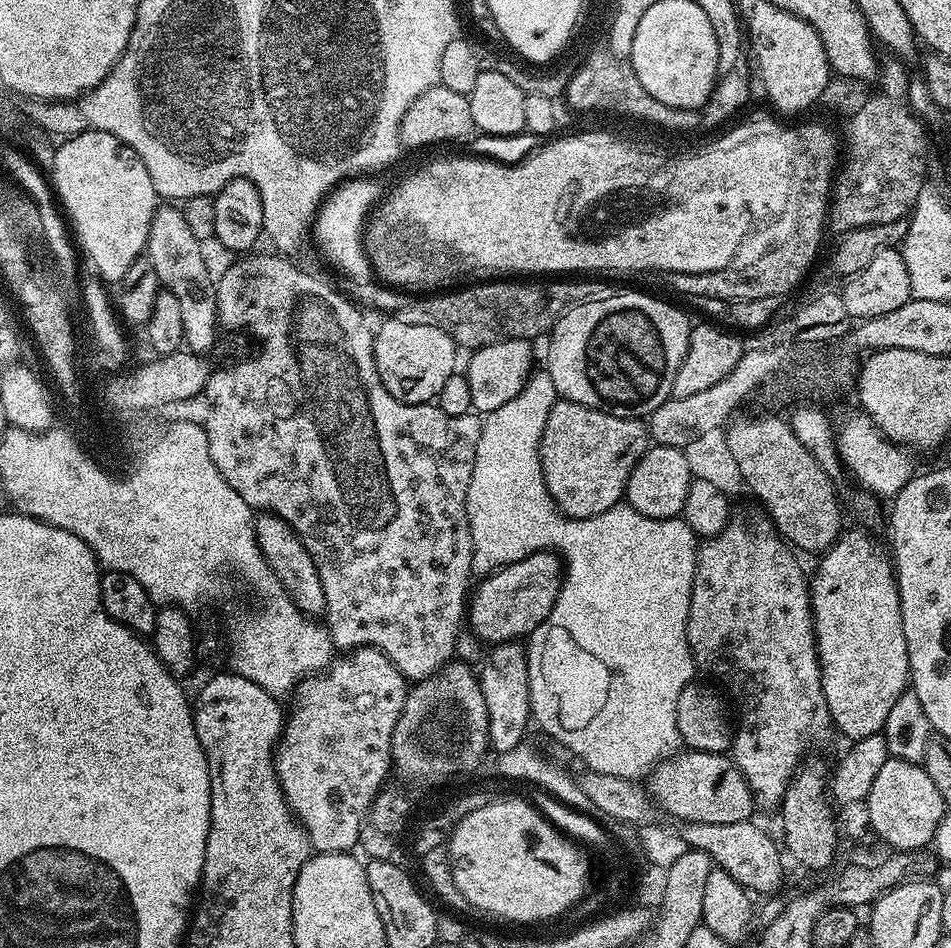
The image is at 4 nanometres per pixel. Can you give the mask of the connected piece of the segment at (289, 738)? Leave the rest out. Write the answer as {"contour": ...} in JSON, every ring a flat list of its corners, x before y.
{"contour":[[357,648,349,651,341,660,333,659,328,667,324,669,322,674,317,674,307,680,301,680,294,689,294,697,296,701,292,704,292,712,287,713,284,730,280,734,280,740,276,743,276,754,274,763,276,766,276,777,280,780,280,785,284,791,284,797,297,820,304,825,309,845,317,853,322,852,347,852,353,851,352,847,361,843,362,833,365,831,364,819,369,819,370,813,373,811,373,804,376,796,379,795,382,788,385,787,384,779,388,776,388,771,393,771,392,762,392,739,394,738,394,726,398,722,398,718,404,709,404,699,408,696,409,685,398,669,392,665,388,656,382,655,377,648]]}

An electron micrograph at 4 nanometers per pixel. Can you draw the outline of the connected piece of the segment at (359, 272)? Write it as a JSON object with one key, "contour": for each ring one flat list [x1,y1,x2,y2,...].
{"contour":[[371,175,359,176,335,186,316,212,311,235,313,245,316,244,325,260,342,274,345,293,365,309,372,308,388,314,398,300,391,287,376,279,363,238,372,209,386,194,386,187,378,179]]}

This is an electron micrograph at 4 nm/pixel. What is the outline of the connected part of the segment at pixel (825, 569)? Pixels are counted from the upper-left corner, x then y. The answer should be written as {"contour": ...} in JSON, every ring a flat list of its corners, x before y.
{"contour":[[855,526,841,531,832,547,819,557,820,569,810,580,812,615,816,622,816,653,820,659,822,694,826,694,826,706,835,731,848,736,849,741,864,740,884,731,884,723,894,702,910,684,908,647,902,630,900,591,896,574,889,557,876,549,873,533]]}

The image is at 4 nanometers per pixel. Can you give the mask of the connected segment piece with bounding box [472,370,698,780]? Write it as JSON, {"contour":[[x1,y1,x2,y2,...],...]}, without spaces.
{"contour":[[547,370,533,371,528,384,506,406,498,406,498,410,487,413,482,420,482,434,478,438,476,447,476,461,474,462,474,474,476,480,476,516,500,516,500,524,516,524,516,532,524,532,523,546,485,546,472,545,472,570,477,577,491,576,499,568,510,566,522,558,526,558,529,552,542,552,551,550,562,558,563,576,560,593,556,599,556,605,552,613,548,615,540,625,532,631,526,640,528,654,528,681,530,682,530,706,532,707,532,720,540,723,540,728,548,736,553,736,560,744,565,744,576,756,585,760,587,767,593,772,602,774,614,774,627,780,644,778,661,760,676,755,681,751,682,741,678,734,678,694,687,684,693,683,694,665,692,651,688,645,688,611,690,610,690,598,692,597,692,583,696,573,696,553,698,551,698,538,690,530,690,526,683,518,675,520,659,520,658,518,646,518,646,514,638,514,638,510,627,506,617,506,606,510,597,516,575,520,564,515,556,503,550,498,546,490,546,482,540,465,540,439,546,426,546,418,550,410,556,405,558,397,556,387]]}

